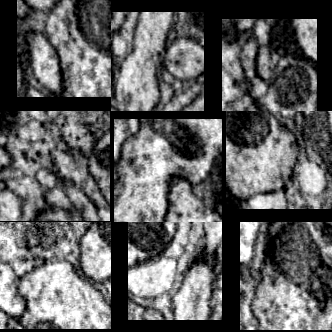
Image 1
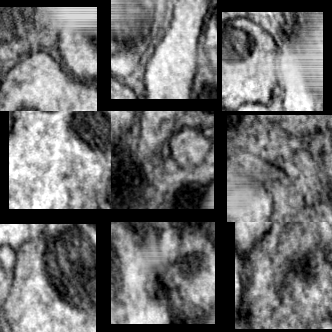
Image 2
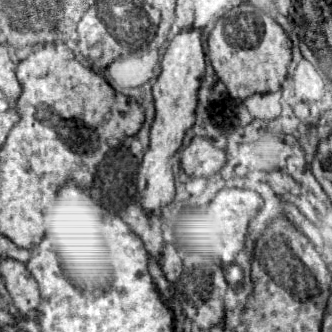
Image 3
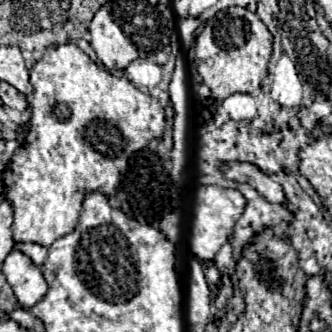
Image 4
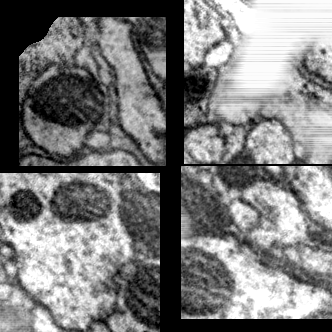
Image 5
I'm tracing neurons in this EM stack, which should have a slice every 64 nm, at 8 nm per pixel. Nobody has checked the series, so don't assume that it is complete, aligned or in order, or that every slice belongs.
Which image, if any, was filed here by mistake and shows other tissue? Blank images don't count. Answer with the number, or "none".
none

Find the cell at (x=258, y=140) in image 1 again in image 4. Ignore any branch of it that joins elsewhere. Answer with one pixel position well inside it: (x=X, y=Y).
(x=234, y=50)

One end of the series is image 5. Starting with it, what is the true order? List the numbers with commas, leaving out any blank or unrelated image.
5, 2, 4, 3, 1

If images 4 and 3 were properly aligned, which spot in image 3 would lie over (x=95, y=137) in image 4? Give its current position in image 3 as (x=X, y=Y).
(x=74, y=138)

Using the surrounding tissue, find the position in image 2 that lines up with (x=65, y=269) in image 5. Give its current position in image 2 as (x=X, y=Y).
(x=41, y=172)

